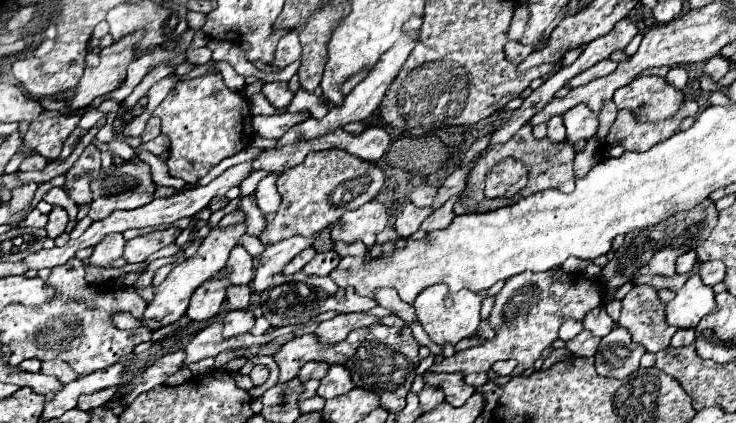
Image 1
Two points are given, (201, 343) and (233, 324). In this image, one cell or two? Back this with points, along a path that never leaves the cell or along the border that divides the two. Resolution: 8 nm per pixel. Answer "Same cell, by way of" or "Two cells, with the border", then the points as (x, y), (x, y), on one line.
Two cells, with the border (222, 318), (223, 339), (230, 339), (234, 336), (238, 336)

